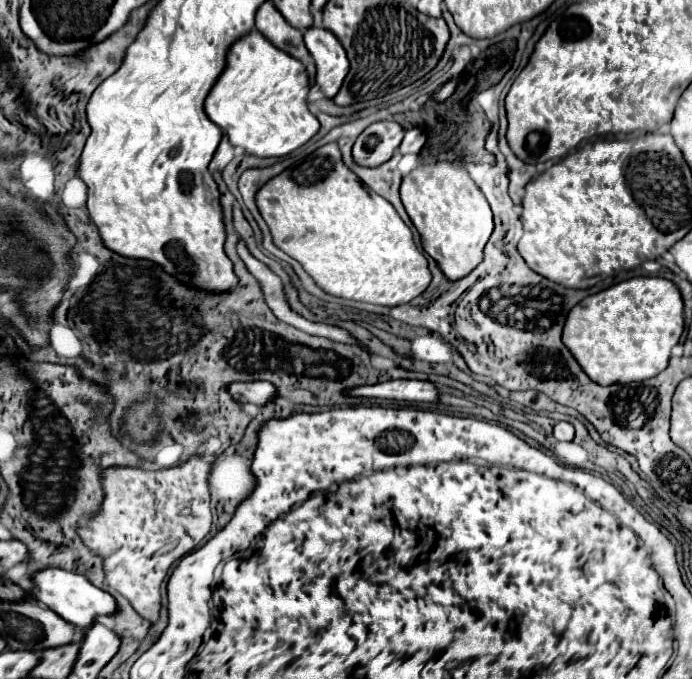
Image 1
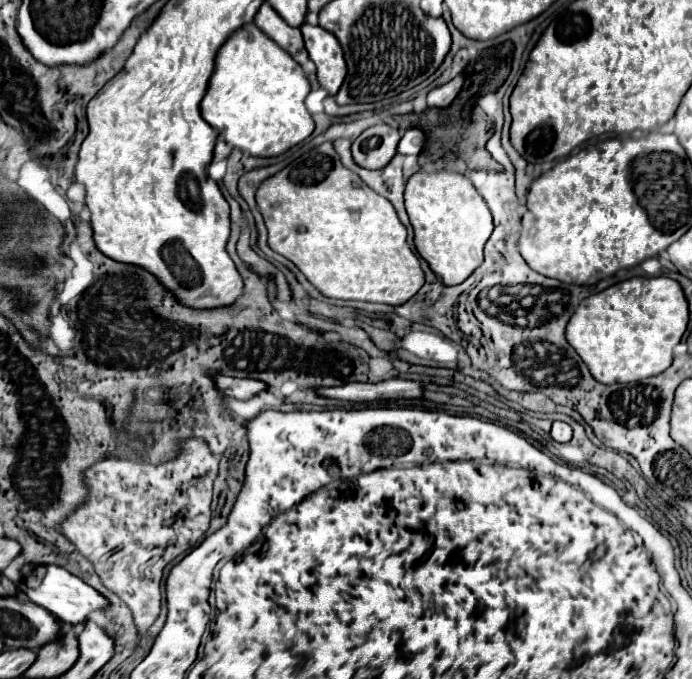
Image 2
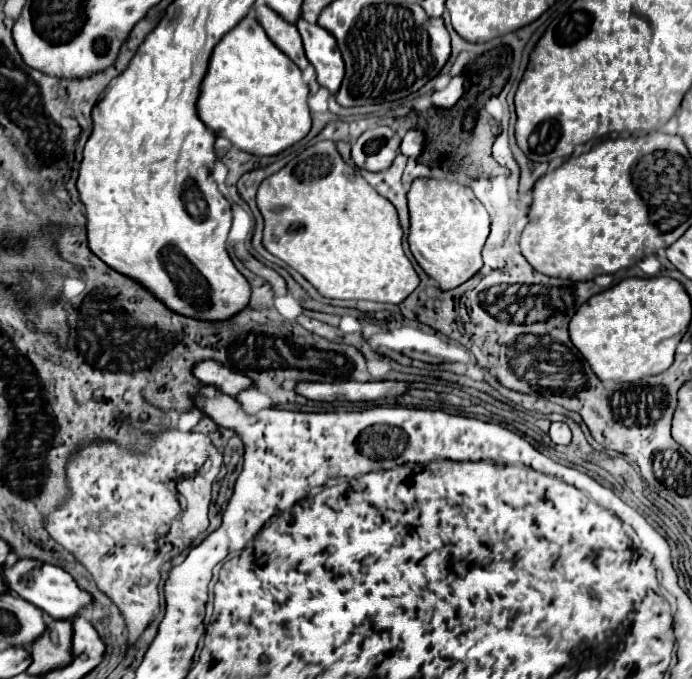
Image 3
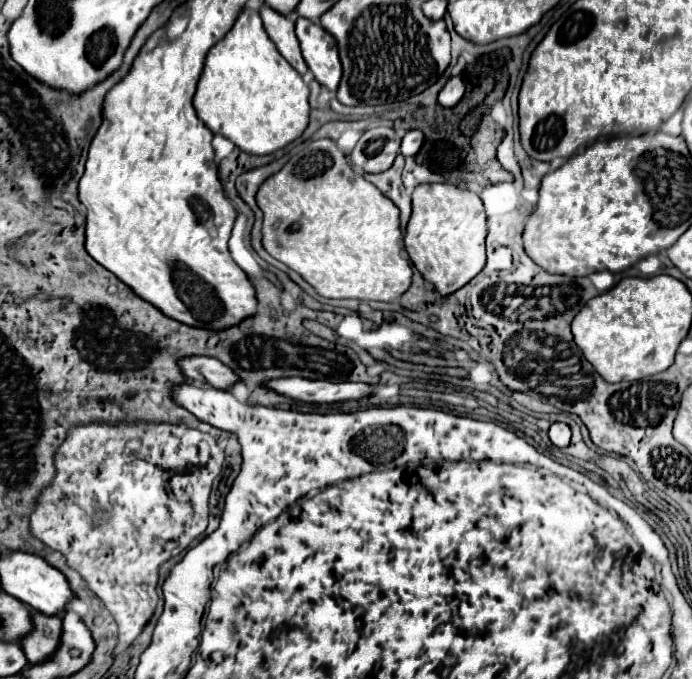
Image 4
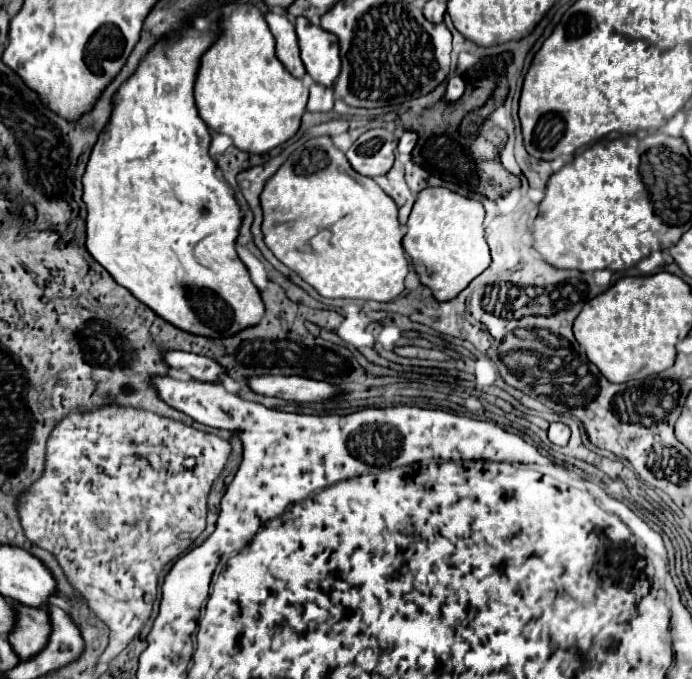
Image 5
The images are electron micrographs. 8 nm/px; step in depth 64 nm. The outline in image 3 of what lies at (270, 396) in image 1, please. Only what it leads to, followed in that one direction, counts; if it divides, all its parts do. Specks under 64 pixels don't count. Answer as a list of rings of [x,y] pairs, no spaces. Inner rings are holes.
[[[200,362],[196,364],[194,376],[202,380],[202,384],[208,384],[232,398],[236,398],[240,392],[248,390],[254,386],[254,382],[248,376],[240,376],[228,368],[224,368],[218,362]]]

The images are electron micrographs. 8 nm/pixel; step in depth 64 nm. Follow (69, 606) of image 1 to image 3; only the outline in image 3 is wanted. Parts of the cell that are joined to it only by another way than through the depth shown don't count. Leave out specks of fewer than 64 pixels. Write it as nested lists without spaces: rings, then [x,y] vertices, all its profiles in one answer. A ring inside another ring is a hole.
[[[18,560],[18,564],[14,568],[4,568],[4,578],[8,580],[10,590],[14,590],[24,600],[40,606],[46,614],[50,614],[56,620],[74,620],[80,614],[80,610],[84,610],[86,606],[90,606],[94,602],[94,596],[90,592],[82,590],[76,584],[76,580],[60,566],[40,564],[36,560]],[[34,568],[38,568],[38,570],[34,570]],[[26,574],[34,574],[34,576],[28,582],[22,582],[22,578]]]

